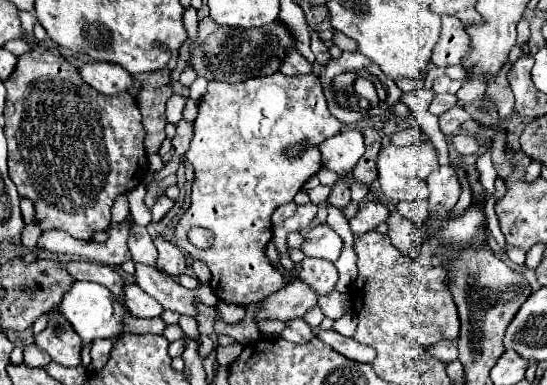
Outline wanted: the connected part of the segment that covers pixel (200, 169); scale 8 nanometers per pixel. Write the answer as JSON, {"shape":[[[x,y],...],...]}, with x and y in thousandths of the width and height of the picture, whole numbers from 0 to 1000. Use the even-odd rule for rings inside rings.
{"shape":[[[514,187],[463,203],[437,218],[411,213],[382,213],[378,244],[364,265],[364,301],[353,317],[356,348],[349,364],[349,384],[338,400],[342,416],[356,431],[356,473],[349,499],[349,535],[335,556],[335,571],[324,582],[324,639],[346,660],[353,675],[378,681],[386,701],[386,748],[389,758],[411,779],[437,795],[455,795],[488,774],[492,764],[514,753],[525,732],[521,722],[495,691],[484,665],[484,639],[495,623],[495,556],[514,530],[536,519],[536,509],[554,488],[561,462],[583,447],[587,436],[587,395],[583,374],[623,338],[623,317],[609,306],[598,286],[598,265],[576,192],[547,192],[521,197]],[[558,374],[554,400],[525,405],[521,395],[539,379]],[[349,592],[378,592],[393,608],[393,629],[378,649],[356,644],[342,603]]]}

